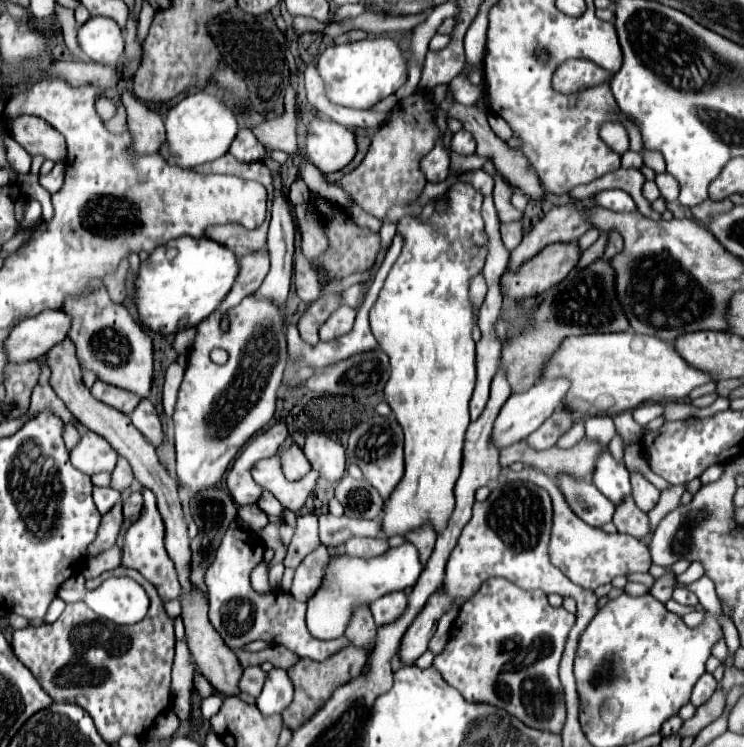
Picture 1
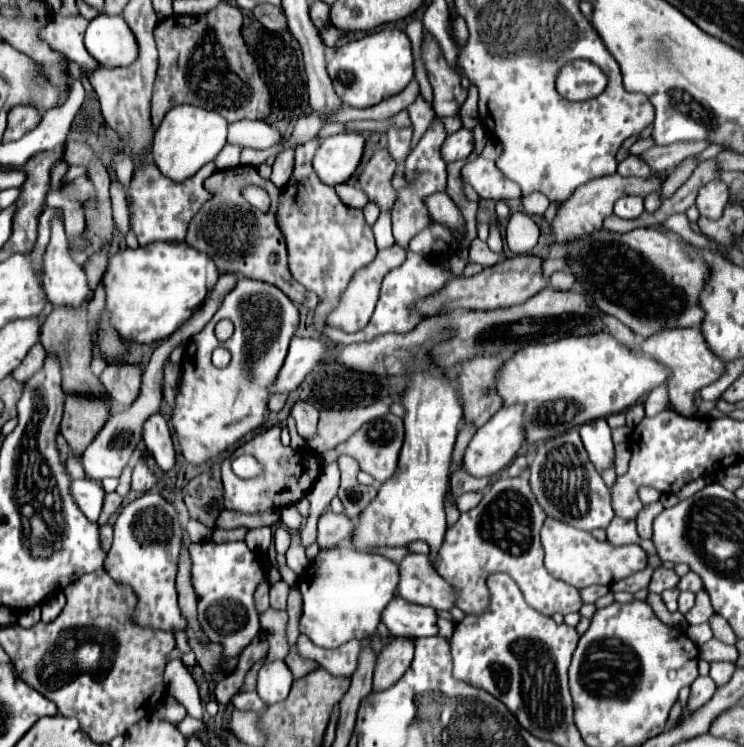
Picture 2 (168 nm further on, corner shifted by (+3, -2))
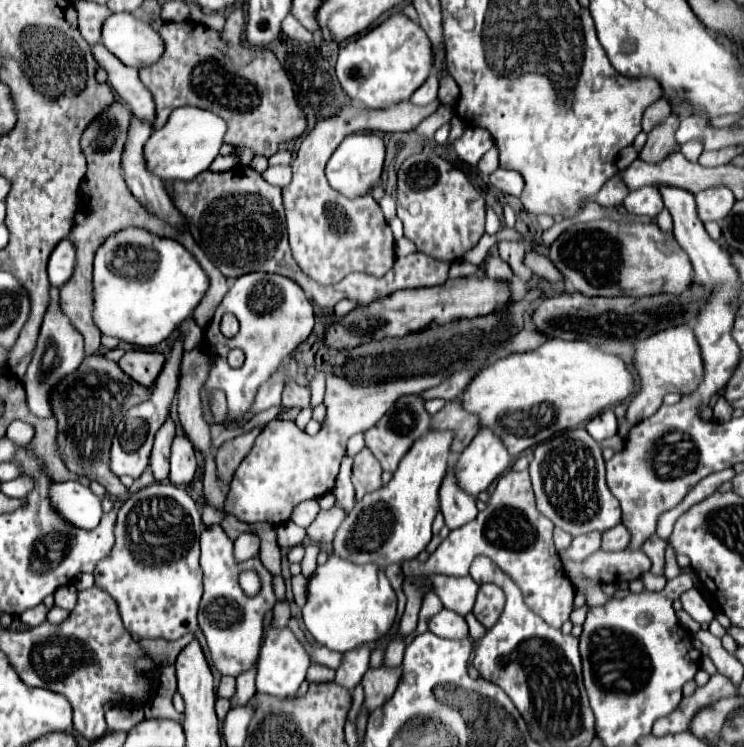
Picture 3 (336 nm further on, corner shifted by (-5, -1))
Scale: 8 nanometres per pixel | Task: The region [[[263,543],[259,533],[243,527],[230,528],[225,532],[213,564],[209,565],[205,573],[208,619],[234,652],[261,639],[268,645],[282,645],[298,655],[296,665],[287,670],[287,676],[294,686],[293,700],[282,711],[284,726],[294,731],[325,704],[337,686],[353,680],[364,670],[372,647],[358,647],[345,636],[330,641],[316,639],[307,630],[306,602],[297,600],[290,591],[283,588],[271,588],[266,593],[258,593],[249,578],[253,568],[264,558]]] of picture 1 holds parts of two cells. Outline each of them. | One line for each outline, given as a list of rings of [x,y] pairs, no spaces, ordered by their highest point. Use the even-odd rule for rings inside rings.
[[[243,527],[230,528],[218,545],[213,564],[205,573],[208,619],[225,644],[236,652],[261,639],[268,645],[277,643],[296,653],[299,658],[313,661],[323,661],[347,646],[350,642],[345,636],[330,641],[313,637],[306,626],[306,602],[297,600],[290,591],[271,588],[266,593],[258,593],[252,587],[249,578],[253,568],[264,558],[263,543],[259,533]]]
[[[348,643],[337,653],[333,653],[323,661],[313,661],[313,659],[299,658],[296,665],[287,670],[287,676],[294,686],[294,696],[291,703],[282,711],[282,721],[284,726],[291,731],[298,729],[302,723],[308,721],[314,713],[320,709],[325,701],[331,697],[337,686],[343,685],[349,680],[357,677],[366,666],[366,662],[372,652],[372,647],[358,647],[353,643]]]

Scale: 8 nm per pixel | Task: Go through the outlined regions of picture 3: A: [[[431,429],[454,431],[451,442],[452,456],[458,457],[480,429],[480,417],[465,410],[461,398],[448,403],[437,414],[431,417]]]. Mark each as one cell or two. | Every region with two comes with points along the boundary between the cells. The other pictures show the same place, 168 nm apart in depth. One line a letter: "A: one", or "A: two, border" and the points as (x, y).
A: one

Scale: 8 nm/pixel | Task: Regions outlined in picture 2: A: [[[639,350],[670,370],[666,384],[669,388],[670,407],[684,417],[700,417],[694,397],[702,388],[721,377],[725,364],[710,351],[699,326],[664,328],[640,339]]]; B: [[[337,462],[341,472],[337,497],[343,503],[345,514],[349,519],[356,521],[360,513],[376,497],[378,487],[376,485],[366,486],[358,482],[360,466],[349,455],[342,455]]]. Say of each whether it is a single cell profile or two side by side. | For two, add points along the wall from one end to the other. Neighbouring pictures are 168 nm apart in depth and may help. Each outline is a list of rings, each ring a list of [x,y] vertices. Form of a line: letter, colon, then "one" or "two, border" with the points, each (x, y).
A: one
B: one

